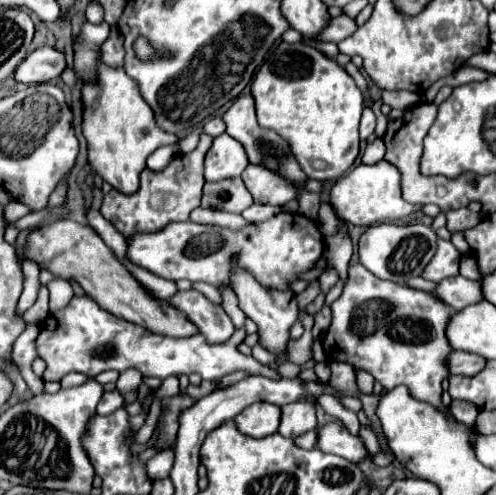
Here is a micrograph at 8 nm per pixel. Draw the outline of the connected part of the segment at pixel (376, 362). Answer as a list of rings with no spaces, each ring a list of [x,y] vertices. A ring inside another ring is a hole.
[[[353,264],[349,266],[349,282],[345,284],[343,294],[331,304],[331,314],[333,320],[329,332],[321,338],[323,348],[331,360],[349,362],[355,368],[367,370],[385,390],[405,384],[415,398],[449,410],[441,404],[441,386],[443,380],[449,378],[447,356],[453,348],[449,348],[449,340],[445,340],[445,324],[449,324],[449,316],[453,316],[453,310],[443,300],[437,300],[433,292],[423,292],[389,280],[379,280],[361,264]]]

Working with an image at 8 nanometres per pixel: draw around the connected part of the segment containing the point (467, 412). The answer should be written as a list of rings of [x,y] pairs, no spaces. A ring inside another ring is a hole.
[[[452,400],[449,408],[451,408],[451,412],[453,412],[453,416],[455,416],[457,420],[461,420],[461,422],[467,424],[469,428],[473,428],[473,419],[476,419],[479,413],[477,406],[463,400]]]

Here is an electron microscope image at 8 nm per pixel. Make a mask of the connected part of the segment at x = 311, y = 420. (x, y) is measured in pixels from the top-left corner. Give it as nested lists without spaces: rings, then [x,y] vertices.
[[[297,400],[289,406],[283,406],[283,416],[281,416],[281,426],[279,434],[285,438],[297,438],[309,430],[317,428],[317,416],[311,400]]]

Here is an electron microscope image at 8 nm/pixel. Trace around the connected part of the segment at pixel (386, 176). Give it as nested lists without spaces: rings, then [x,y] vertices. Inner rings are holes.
[[[381,160],[371,166],[359,164],[347,176],[341,176],[331,188],[331,206],[335,208],[339,218],[357,226],[371,226],[371,224],[385,222],[385,220],[407,218],[423,208],[421,204],[417,206],[417,204],[409,204],[407,200],[403,200],[401,172],[397,172],[397,168],[393,168],[393,164],[389,164],[387,160]]]

